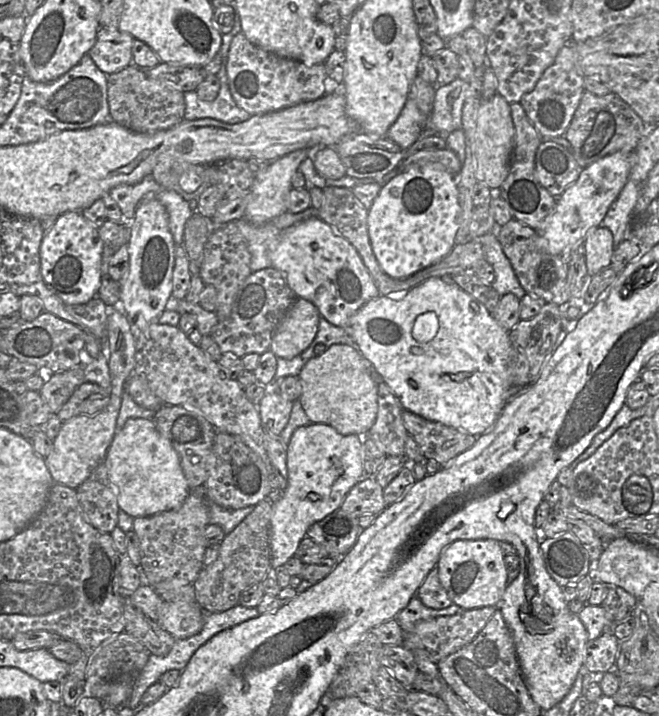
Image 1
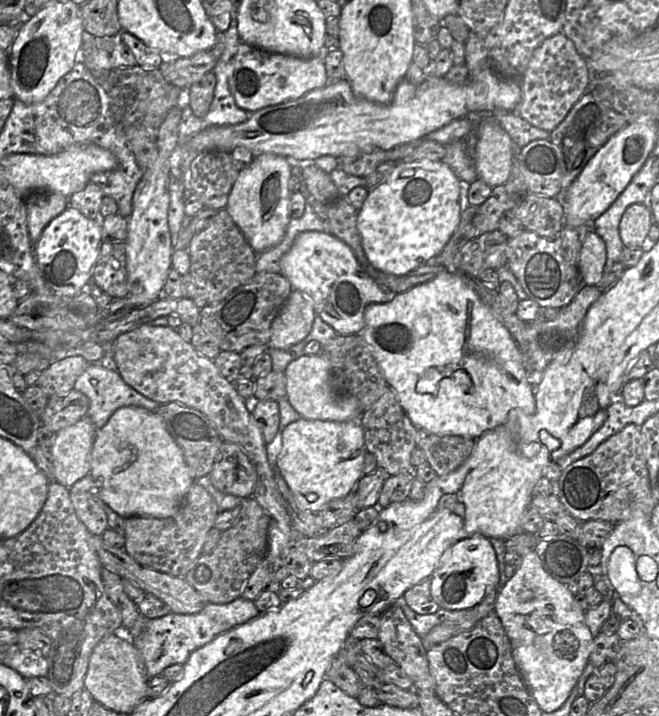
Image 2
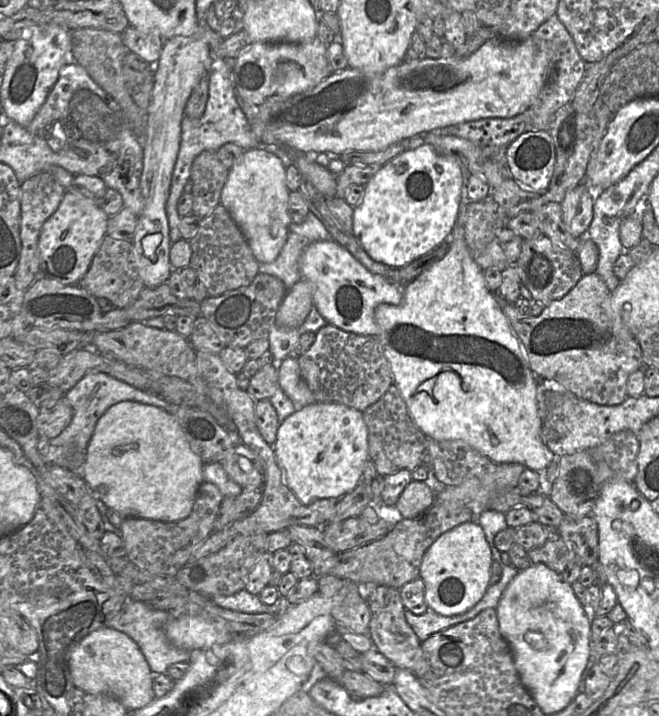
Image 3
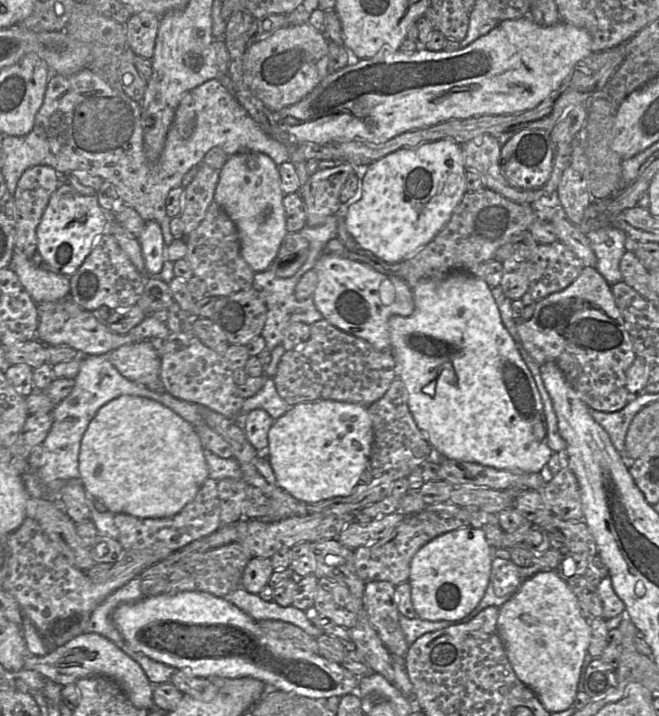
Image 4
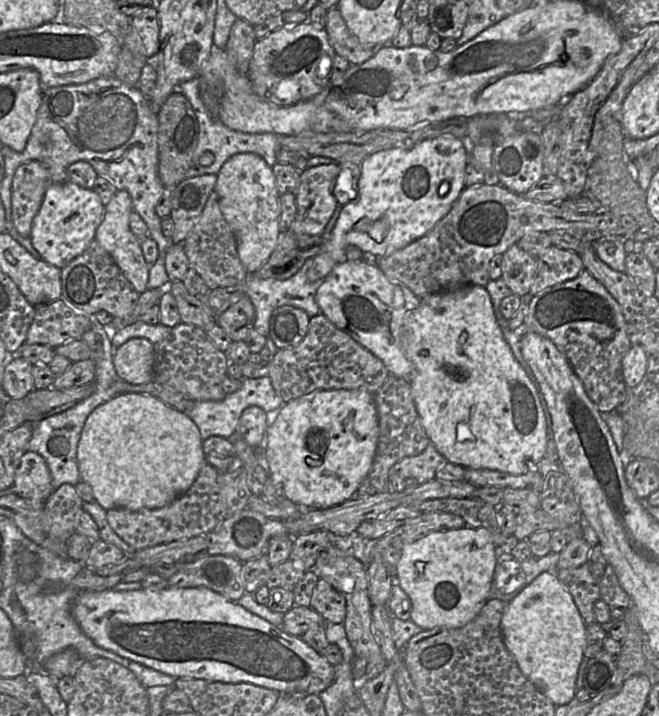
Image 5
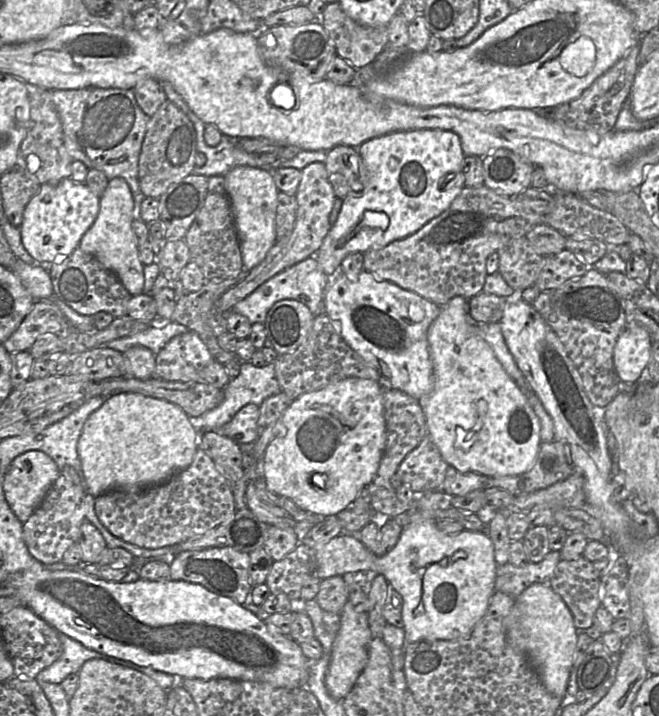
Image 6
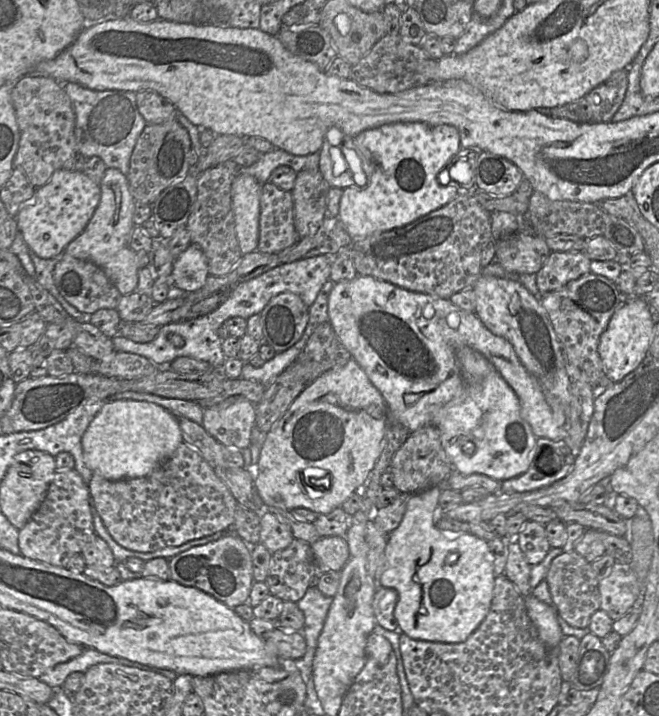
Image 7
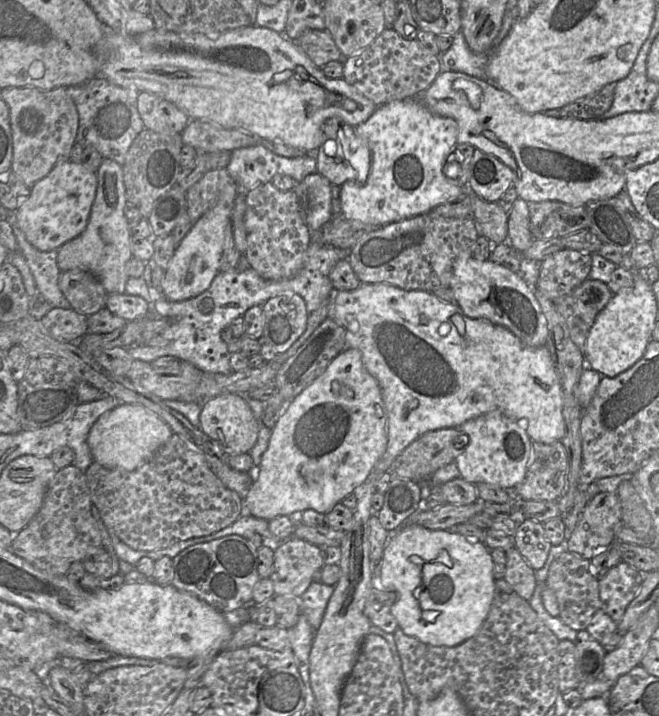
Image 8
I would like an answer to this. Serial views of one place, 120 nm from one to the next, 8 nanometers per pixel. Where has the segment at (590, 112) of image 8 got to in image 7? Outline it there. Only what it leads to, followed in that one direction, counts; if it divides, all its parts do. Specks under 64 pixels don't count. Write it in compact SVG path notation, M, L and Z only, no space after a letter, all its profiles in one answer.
M628 68L618 70L577 101L554 107L553 117L586 124L611 122L623 102L627 85Z

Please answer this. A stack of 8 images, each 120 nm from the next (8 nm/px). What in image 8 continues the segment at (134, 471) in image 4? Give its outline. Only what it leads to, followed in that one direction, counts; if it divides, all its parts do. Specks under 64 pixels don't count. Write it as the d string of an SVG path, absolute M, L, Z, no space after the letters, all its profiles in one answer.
M122 403L102 414L92 426L87 444L93 460L106 468L134 471L146 463L172 436L171 428L141 405Z

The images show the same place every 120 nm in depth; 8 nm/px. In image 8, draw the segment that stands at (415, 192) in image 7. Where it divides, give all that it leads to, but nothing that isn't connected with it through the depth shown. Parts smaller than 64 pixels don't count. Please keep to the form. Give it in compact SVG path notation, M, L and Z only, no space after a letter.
M406 98L378 106L374 113L355 129L371 151L371 166L364 184L346 181L339 186L341 215L346 219L359 221L377 229L426 214L438 205L461 195L462 187L457 178L447 177L443 173L448 156L457 146L458 125L454 119L432 113L418 98Z

